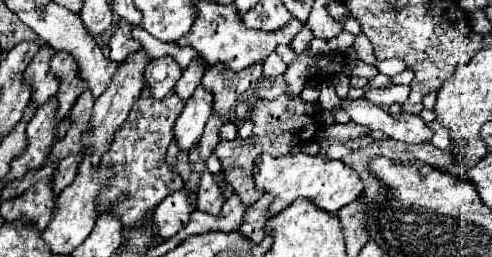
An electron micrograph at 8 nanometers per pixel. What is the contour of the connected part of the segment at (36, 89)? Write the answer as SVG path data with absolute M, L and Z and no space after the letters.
M44 43L44 47L36 53L32 63L26 69L26 79L32 85L32 101L40 107L46 103L56 91L58 91L58 79L50 75L50 59L56 55L56 51Z

